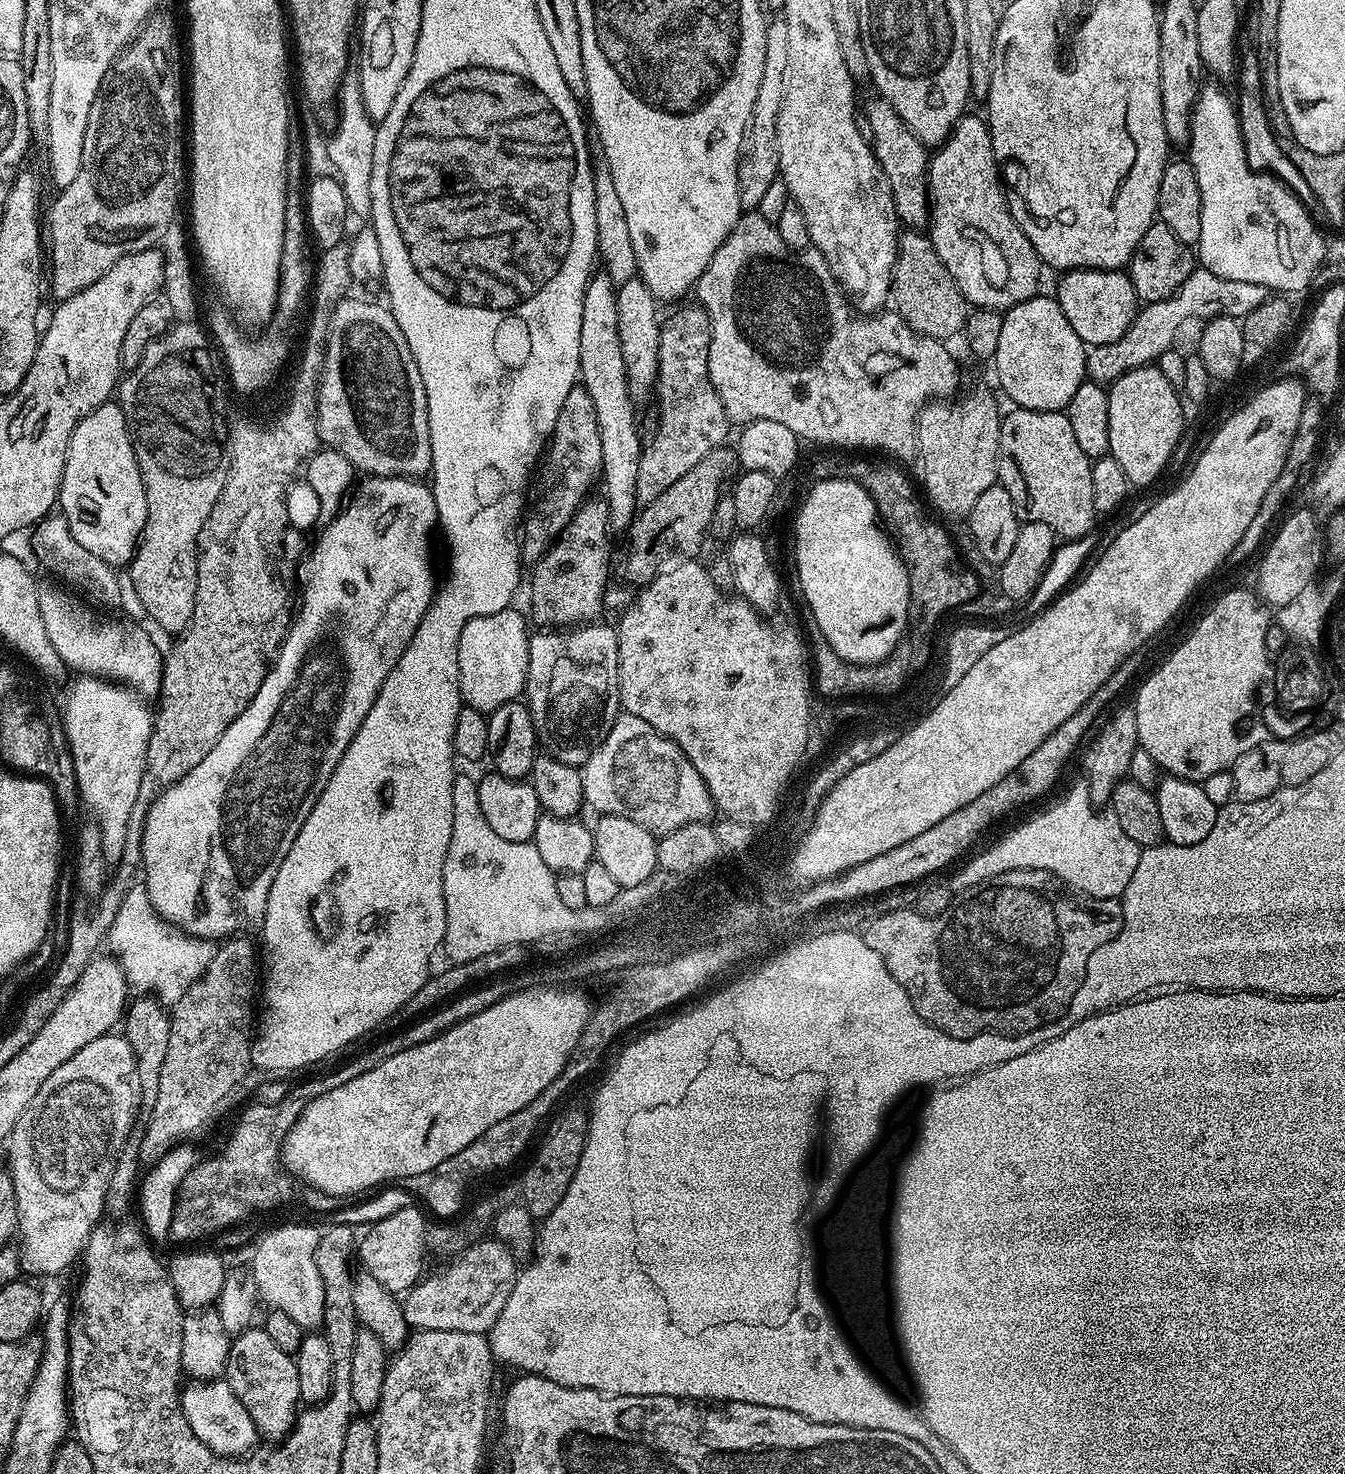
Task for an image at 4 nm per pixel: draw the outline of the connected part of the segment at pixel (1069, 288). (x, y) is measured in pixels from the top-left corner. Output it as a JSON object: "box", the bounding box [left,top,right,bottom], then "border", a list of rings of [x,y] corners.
{"box":[1054,268,1138,346],"border":[[[1073,268],[1065,271],[1054,298],[1066,314],[1066,322],[1074,326],[1074,334],[1082,338],[1085,346],[1105,344],[1122,338],[1138,311],[1136,291],[1127,271],[1107,272],[1097,268]]]}

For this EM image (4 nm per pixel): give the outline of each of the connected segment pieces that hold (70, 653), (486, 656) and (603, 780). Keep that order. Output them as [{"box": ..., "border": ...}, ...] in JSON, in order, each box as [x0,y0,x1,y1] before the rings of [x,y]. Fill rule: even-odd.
[{"box":[36,583,164,697],"border":[[[41,583],[36,589],[38,614],[42,614],[50,646],[58,650],[65,665],[69,669],[77,668],[75,671],[80,674],[119,682],[141,697],[155,697],[160,691],[160,679],[164,673],[164,656],[156,649],[151,634],[131,619],[107,620],[99,616],[95,612],[97,609],[92,606],[87,608],[75,591],[53,583]]]},{"box":[458,606,530,714],"border":[[[509,606],[498,610],[498,614],[475,616],[462,626],[462,634],[458,638],[460,699],[467,707],[485,714],[517,699],[528,682],[530,631],[524,625],[523,614],[514,609]]]},{"box":[581,712,716,836],"border":[[[622,712],[609,725],[606,735],[589,751],[587,761],[581,767],[585,803],[599,815],[629,818],[648,832],[661,836],[684,825],[709,821],[716,807],[708,787],[702,782],[698,770],[686,758],[686,754],[670,740],[656,732],[645,719]]]}]

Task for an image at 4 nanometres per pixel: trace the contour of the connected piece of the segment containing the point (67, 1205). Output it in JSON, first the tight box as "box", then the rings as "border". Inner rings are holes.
{"box":[6,1034,141,1276],"border":[[[120,1034],[99,1036],[94,1042],[82,1046],[82,1050],[78,1050],[78,1054],[74,1054],[74,1058],[62,1062],[62,1066],[58,1066],[58,1070],[54,1070],[54,1074],[50,1074],[50,1078],[46,1078],[46,1082],[42,1082],[38,1094],[34,1094],[34,1098],[30,1098],[30,1106],[26,1106],[26,1110],[22,1110],[22,1118],[18,1118],[18,1126],[14,1126],[14,1130],[6,1141],[6,1147],[8,1147],[6,1168],[12,1175],[14,1193],[17,1195],[18,1251],[25,1273],[33,1272],[36,1276],[52,1276],[55,1272],[66,1271],[75,1260],[77,1263],[81,1259],[84,1248],[88,1244],[88,1235],[97,1224],[101,1223],[102,1217],[105,1215],[104,1198],[110,1184],[110,1174],[114,1174],[116,1159],[120,1157],[124,1143],[133,1135],[132,1127],[136,1124],[136,1111],[141,1111],[141,1108],[134,1050],[130,1046],[130,1042]]]}

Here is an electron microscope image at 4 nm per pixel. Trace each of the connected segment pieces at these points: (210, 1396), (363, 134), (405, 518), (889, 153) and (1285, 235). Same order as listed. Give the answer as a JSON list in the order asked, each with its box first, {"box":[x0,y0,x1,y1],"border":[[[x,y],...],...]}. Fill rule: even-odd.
[{"box":[180,1379,258,1458],"border":[[[227,1379],[202,1380],[189,1383],[189,1385],[189,1388],[185,1387],[183,1389],[180,1405],[184,1411],[184,1416],[190,1422],[190,1430],[194,1430],[196,1437],[198,1437],[211,1452],[215,1452],[218,1456],[240,1458],[257,1447],[258,1433],[254,1422],[250,1418],[246,1406],[242,1406],[242,1402],[238,1402],[238,1394],[234,1394],[234,1390],[230,1390]]]},{"box":[327,83,376,217],"border":[[[345,83],[338,92],[340,121],[336,124],[336,133],[333,136],[329,135],[327,137],[327,145],[330,162],[333,163],[335,171],[342,177],[349,213],[353,217],[367,217],[372,211],[372,203],[370,202],[370,174],[372,173],[376,124],[373,117],[366,114],[360,87],[355,83],[347,84]]]},{"box":[140,476,438,942],"border":[[[368,476],[359,484],[360,481],[355,485],[354,495],[341,507],[338,515],[323,525],[325,528],[321,530],[312,553],[310,548],[307,555],[299,561],[298,580],[300,576],[304,583],[304,593],[301,596],[299,593],[298,596],[300,609],[297,612],[295,609],[291,617],[288,630],[284,633],[284,642],[269,663],[268,677],[262,682],[262,686],[258,686],[258,694],[254,694],[246,710],[242,710],[242,714],[234,718],[230,726],[226,726],[212,752],[206,754],[206,758],[202,758],[202,762],[198,762],[198,766],[194,766],[190,774],[183,776],[177,784],[163,789],[147,805],[148,813],[144,816],[144,828],[140,832],[140,858],[142,869],[144,868],[142,887],[147,890],[156,915],[188,936],[199,936],[209,942],[223,942],[237,934],[251,933],[251,928],[259,929],[263,925],[266,898],[270,894],[274,874],[278,874],[278,866],[282,866],[282,858],[290,854],[290,846],[294,846],[298,830],[302,830],[302,822],[306,822],[310,810],[314,810],[314,802],[318,802],[326,782],[330,782],[330,774],[334,774],[342,754],[346,754],[346,746],[350,746],[354,734],[358,734],[358,726],[362,726],[366,714],[370,714],[370,706],[374,706],[382,690],[382,682],[386,682],[390,670],[394,670],[398,658],[402,658],[402,650],[406,650],[426,610],[432,605],[434,584],[432,588],[432,556],[428,553],[428,535],[432,528],[434,532],[438,521],[431,487],[419,479],[407,476]]]},{"box":[862,98,930,230],"border":[[[875,98],[868,105],[863,105],[862,116],[870,133],[872,152],[886,174],[890,194],[894,198],[896,217],[901,225],[912,230],[924,230],[930,224],[930,205],[928,202],[928,162],[929,149],[912,133],[910,126],[898,118],[898,110],[882,98]],[[868,119],[868,124],[867,120]],[[872,131],[872,136],[871,132]]]},{"box":[1186,83,1326,294],"border":[[[1205,83],[1199,90],[1196,97],[1196,105],[1192,107],[1192,118],[1190,120],[1190,134],[1186,145],[1186,158],[1192,164],[1194,174],[1198,178],[1198,190],[1202,194],[1202,234],[1198,245],[1198,260],[1203,267],[1210,269],[1214,274],[1222,278],[1230,278],[1234,282],[1258,282],[1258,286],[1266,286],[1273,293],[1289,294],[1288,292],[1300,292],[1316,276],[1320,264],[1325,263],[1323,250],[1326,247],[1326,237],[1316,229],[1316,224],[1312,221],[1310,213],[1304,209],[1304,204],[1291,192],[1287,183],[1281,182],[1275,176],[1266,172],[1255,172],[1247,164],[1246,150],[1244,149],[1243,134],[1240,129],[1240,118],[1237,112],[1237,105],[1233,97],[1227,96],[1220,88]]]}]

